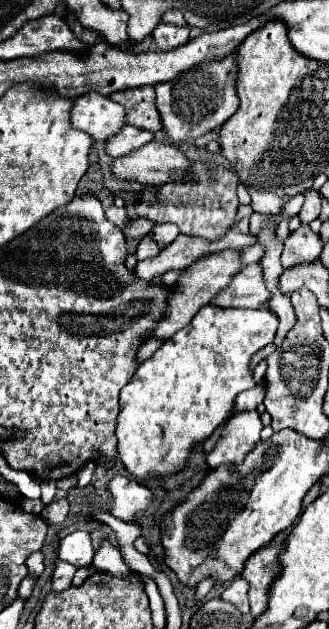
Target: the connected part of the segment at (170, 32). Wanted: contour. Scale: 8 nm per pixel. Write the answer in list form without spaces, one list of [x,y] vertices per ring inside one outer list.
[[[159,23],[153,31],[153,39],[157,43],[157,47],[161,51],[169,51],[175,47],[181,47],[189,41],[189,27],[177,27],[177,25],[169,25],[169,23]]]

